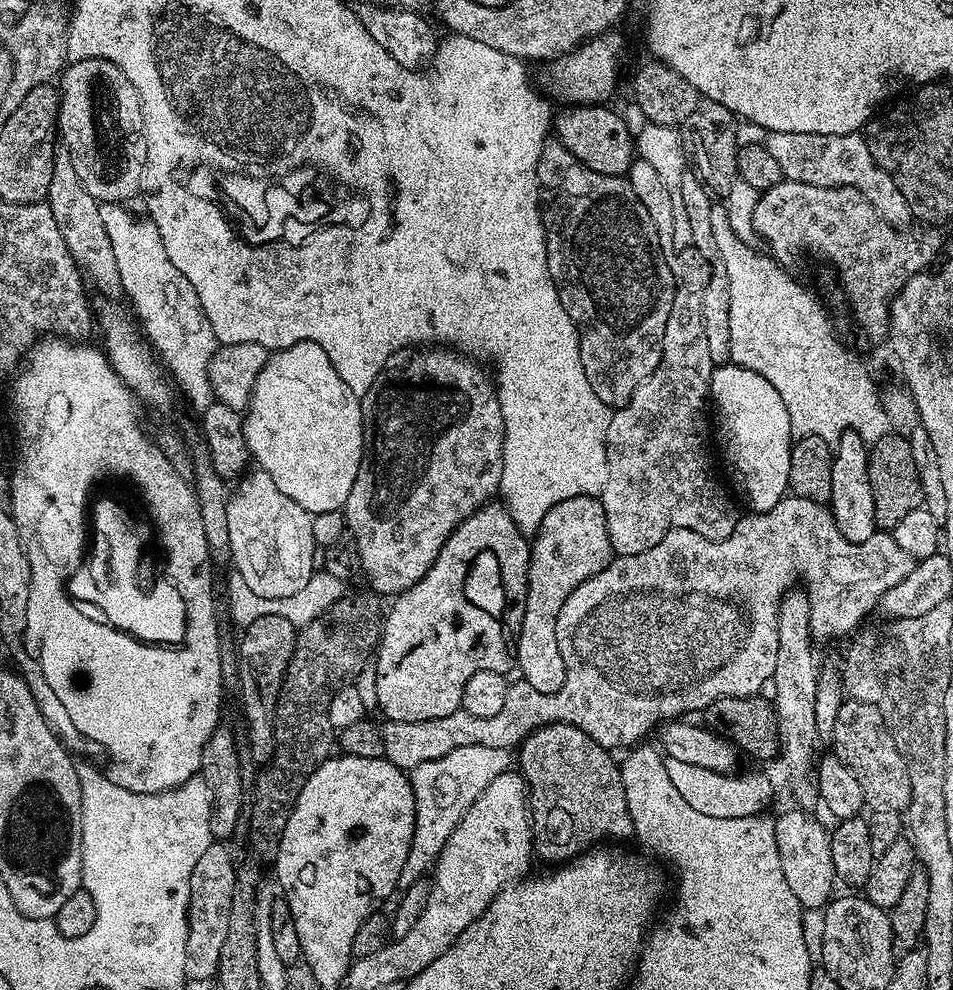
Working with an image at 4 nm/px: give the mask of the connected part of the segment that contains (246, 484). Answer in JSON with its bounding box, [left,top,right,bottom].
[226,471,318,598]

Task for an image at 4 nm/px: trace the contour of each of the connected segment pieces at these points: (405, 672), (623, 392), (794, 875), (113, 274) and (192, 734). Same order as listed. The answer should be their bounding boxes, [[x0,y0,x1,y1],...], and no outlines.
[[374,502,532,722],[536,138,676,410],[774,806,837,910],[46,154,121,296],[42,598,225,787]]

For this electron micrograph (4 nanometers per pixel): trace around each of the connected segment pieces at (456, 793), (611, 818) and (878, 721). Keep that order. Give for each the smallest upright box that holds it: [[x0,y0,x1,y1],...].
[[399,746,514,888],[518,724,633,866],[830,699,912,813]]

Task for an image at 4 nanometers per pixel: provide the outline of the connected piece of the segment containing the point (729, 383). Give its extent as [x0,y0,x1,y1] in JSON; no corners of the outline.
[710,362,794,512]

